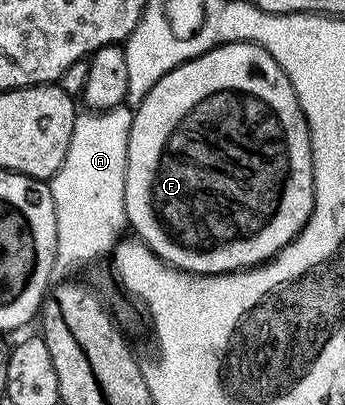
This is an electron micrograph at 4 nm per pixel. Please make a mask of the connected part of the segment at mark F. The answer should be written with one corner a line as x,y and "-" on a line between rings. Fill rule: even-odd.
235,42
234,44
218,44
217,47
207,50
201,56
188,60
186,64
180,64
177,68
165,75
154,88
143,98
143,102
136,105
133,114
133,125
131,126
131,134
129,135
129,145
127,146
127,166
125,167
125,218
130,229
135,231
136,239
139,239
155,253
156,256
164,263
170,264
173,268
178,268
180,272
194,272
197,276
218,276
224,272
240,272
246,268
260,266
267,260
272,260
277,253
284,250
290,242
292,242
300,232
305,229
305,223
309,220
309,215
313,209
313,159
311,158
311,142
309,141
309,127
305,121
303,110
299,106
299,98
295,94
295,90
291,86
291,82
287,78
287,74
279,66
279,62
275,62
275,58
271,58
271,54
267,54
267,50
263,50
257,44
249,42

